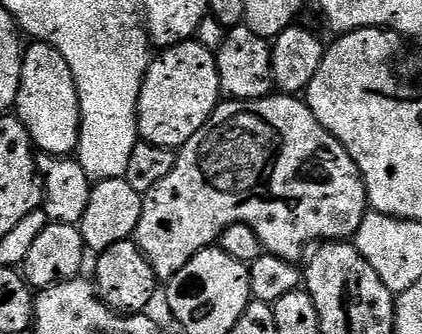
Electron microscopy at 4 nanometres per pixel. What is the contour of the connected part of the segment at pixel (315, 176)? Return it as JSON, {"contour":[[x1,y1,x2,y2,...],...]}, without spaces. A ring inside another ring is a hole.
{"contour":[[271,93,262,99,232,99,219,102,212,117,208,117,206,126,200,128,184,146,177,148,172,173,168,173,168,177,164,177,164,181,160,181,160,185,153,187,143,198,136,242,139,249,148,257,154,274,158,276,159,280,169,281,176,272,184,269,184,265,188,265,188,261,192,261,192,257,196,257,196,253,200,253,205,247,217,244,224,229,228,229,228,225,237,223,248,225,254,230,256,237,260,237,263,248,269,254,287,259,290,263,298,263,301,260,302,250,313,239,318,239,317,241,353,240,354,234,360,229,362,219,366,214,368,214,366,186,362,180,362,174,358,172,356,161,352,161,352,157,344,149,344,145,340,145,340,141,336,141,336,137,332,137,332,133,328,133,328,129,324,129,324,125,320,125,320,121,316,121,312,109,301,98]]}

